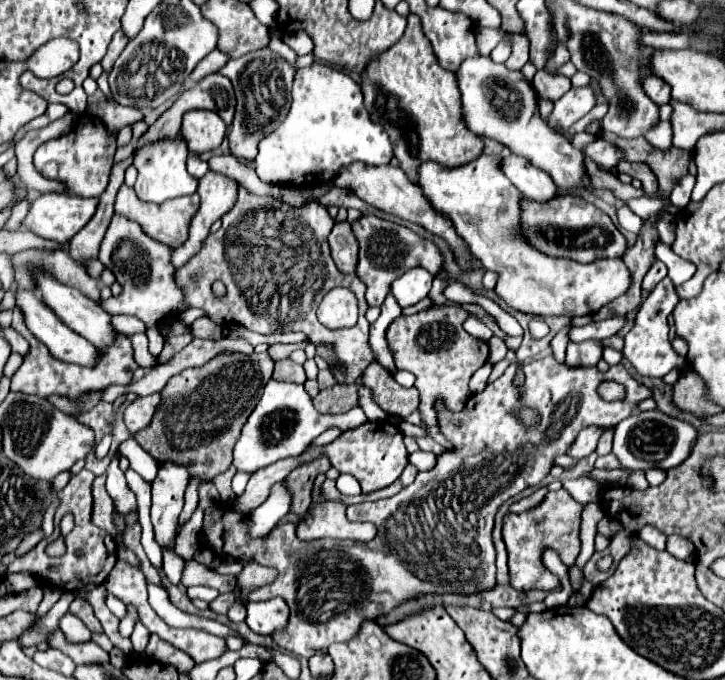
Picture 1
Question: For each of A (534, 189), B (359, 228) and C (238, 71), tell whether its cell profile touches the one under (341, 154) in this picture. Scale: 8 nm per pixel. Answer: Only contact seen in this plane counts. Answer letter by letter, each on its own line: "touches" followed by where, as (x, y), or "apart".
A: apart
B: apart
C: touches (282, 121)

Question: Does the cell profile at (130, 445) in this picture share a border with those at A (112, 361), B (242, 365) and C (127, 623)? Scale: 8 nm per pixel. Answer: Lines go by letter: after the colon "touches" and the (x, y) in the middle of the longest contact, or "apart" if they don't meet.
A: apart
B: touches (144, 450)
C: apart

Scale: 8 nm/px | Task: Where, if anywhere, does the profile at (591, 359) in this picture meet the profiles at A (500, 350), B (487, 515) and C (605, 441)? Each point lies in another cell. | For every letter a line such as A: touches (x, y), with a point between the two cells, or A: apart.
A: apart
B: touches (578, 366)
C: apart

